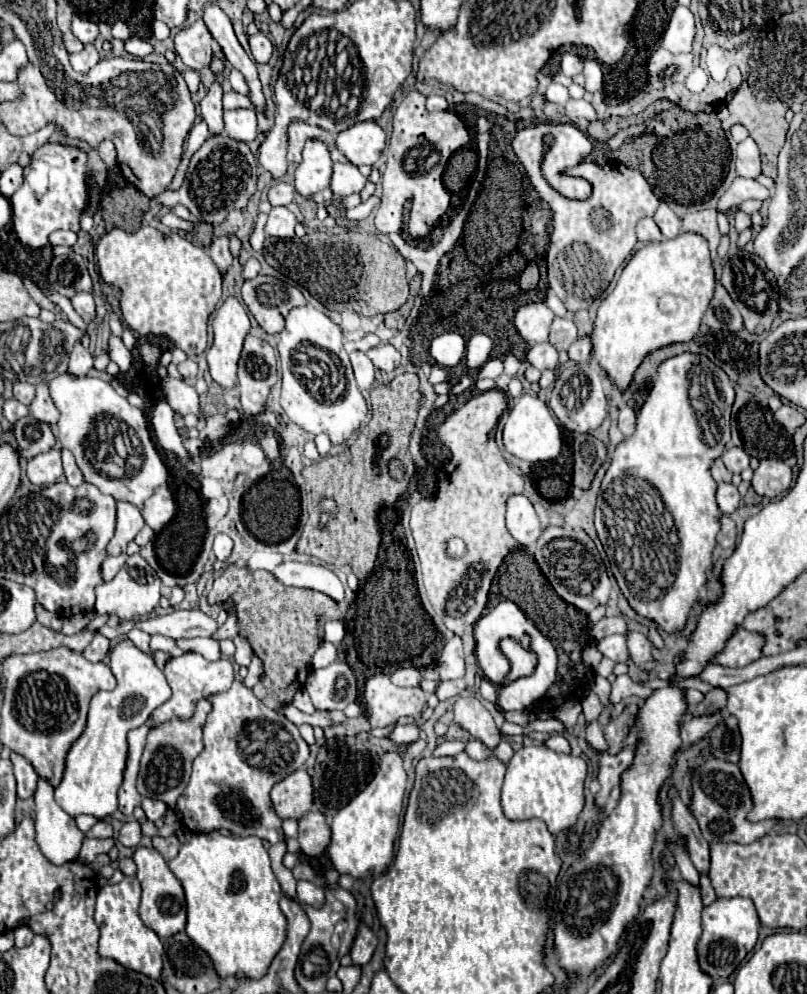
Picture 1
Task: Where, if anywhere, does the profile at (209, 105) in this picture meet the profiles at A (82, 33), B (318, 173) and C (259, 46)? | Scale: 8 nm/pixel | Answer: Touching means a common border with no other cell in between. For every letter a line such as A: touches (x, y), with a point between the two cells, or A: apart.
A: apart
B: apart
C: apart

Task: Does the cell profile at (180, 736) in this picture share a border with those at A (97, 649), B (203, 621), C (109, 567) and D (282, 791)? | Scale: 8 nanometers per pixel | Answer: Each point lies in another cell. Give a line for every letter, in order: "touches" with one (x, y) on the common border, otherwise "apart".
A: apart
B: apart
C: apart
D: apart

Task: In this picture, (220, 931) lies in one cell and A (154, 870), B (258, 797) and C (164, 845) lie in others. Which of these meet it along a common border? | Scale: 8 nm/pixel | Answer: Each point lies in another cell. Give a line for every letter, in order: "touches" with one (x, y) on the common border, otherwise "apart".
A: touches (183, 892)
B: touches (231, 834)
C: touches (176, 854)

